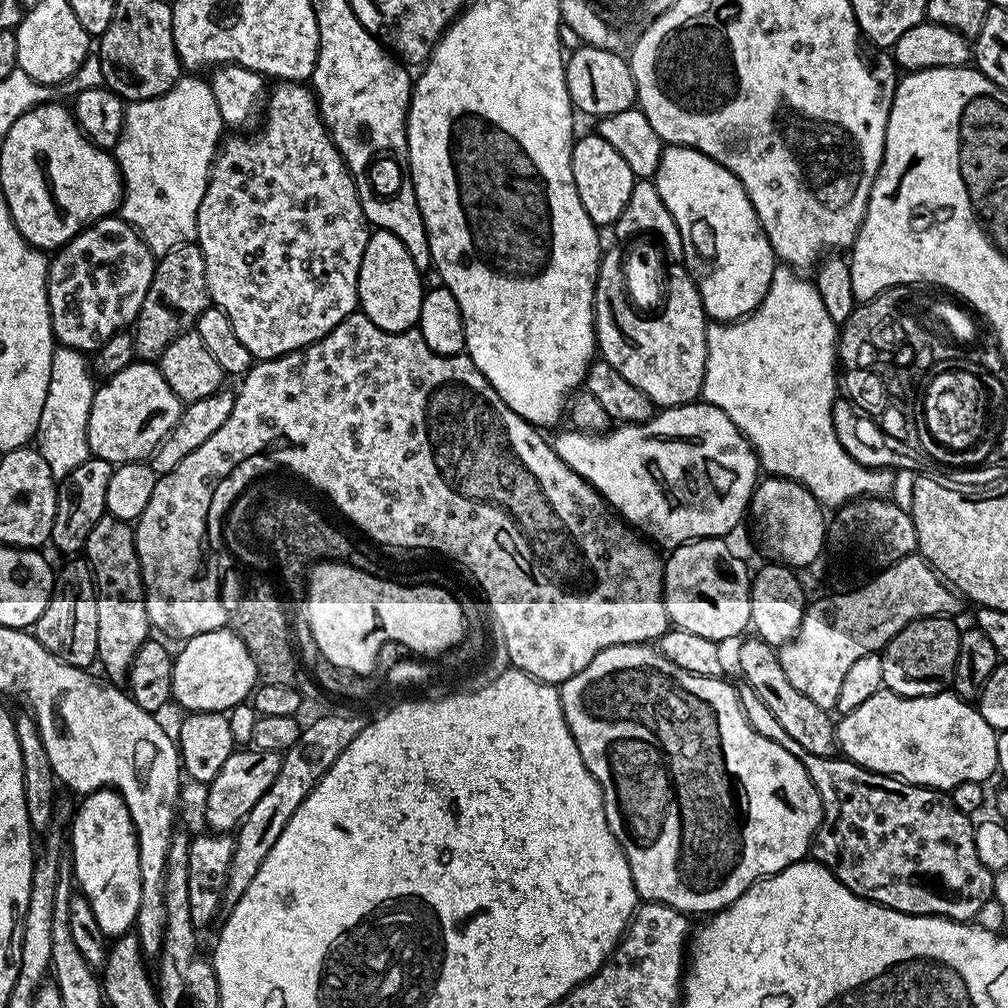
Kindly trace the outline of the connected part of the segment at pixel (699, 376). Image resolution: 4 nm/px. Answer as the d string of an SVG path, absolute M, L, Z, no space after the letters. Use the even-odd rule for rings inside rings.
M612 246L600 257L600 269L596 280L596 347L599 355L626 382L631 382L650 398L653 405L661 409L676 408L679 404L693 403L700 396L704 371L706 370L706 330L709 321L704 314L700 291L691 275L680 276L680 284L672 288L672 304L668 304L668 312L664 312L664 320L652 320L652 324L644 324L644 320L636 320L632 312L628 312L628 304L624 304L624 296L620 296L620 268L616 268L616 256L621 251L619 247Z

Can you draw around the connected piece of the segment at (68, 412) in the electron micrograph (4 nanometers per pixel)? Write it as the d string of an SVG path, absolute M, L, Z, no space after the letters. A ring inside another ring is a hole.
M63 346L53 351L50 386L46 390L42 418L38 418L34 447L42 454L42 458L46 458L46 466L50 466L50 474L55 476L57 481L64 480L66 474L70 474L70 470L82 466L82 462L90 458L88 423L90 422L90 406L94 402L97 387L89 357L85 353Z

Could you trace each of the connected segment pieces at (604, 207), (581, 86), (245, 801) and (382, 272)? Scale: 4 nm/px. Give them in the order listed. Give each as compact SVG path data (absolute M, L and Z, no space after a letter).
M598 134L584 136L572 146L572 169L574 170L574 186L578 186L578 198L582 198L582 206L586 206L586 214L598 226L615 225L622 210L626 210L626 202L630 202L630 190L634 190L638 177L632 173L626 158L606 142Z
M576 46L567 57L564 65L566 90L572 99L573 109L577 113L585 112L588 116L603 118L610 114L622 114L622 110L636 104L636 83L631 63L619 55L619 51L610 48Z
M233 750L226 758L222 770L207 785L208 797L204 800L204 820L211 831L216 834L228 834L243 820L244 815L274 786L274 778L280 773L282 756L279 752L262 752L259 750Z
M376 230L369 235L356 289L359 311L368 315L374 326L387 332L407 332L419 325L425 281L421 269L414 266L414 258L410 258L406 246L394 234Z

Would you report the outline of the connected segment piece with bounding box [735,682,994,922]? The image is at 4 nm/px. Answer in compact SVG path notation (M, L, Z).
M740 682L735 685L735 689L746 714L746 722L750 722L752 729L762 734L762 738L770 738L770 742L778 742L782 750L794 754L818 790L824 820L812 842L811 859L825 864L854 894L881 904L883 908L908 912L912 916L943 916L946 920L961 922L977 919L984 904L993 899L994 874L982 866L982 862L978 862L978 854L974 850L976 829L973 821L952 804L951 795L935 788L924 788L921 784L908 784L894 776L871 772L858 767L852 760L837 758L835 755L810 754L810 750L798 746L798 742L794 742L794 738L782 730L774 714L770 714L762 698L758 698L754 686Z

